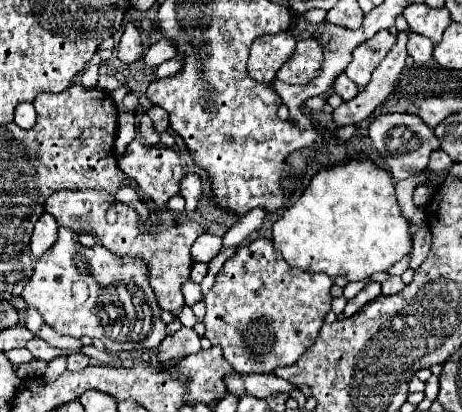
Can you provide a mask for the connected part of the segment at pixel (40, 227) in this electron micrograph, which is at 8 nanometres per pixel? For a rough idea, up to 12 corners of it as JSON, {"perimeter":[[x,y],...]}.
{"perimeter":[[44,212],[34,224],[30,252],[40,258],[56,240],[58,224]]}

